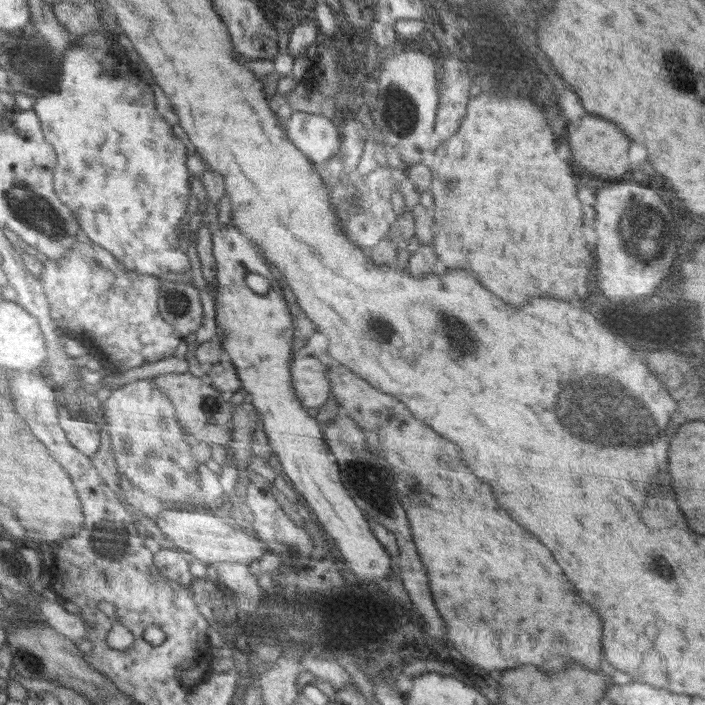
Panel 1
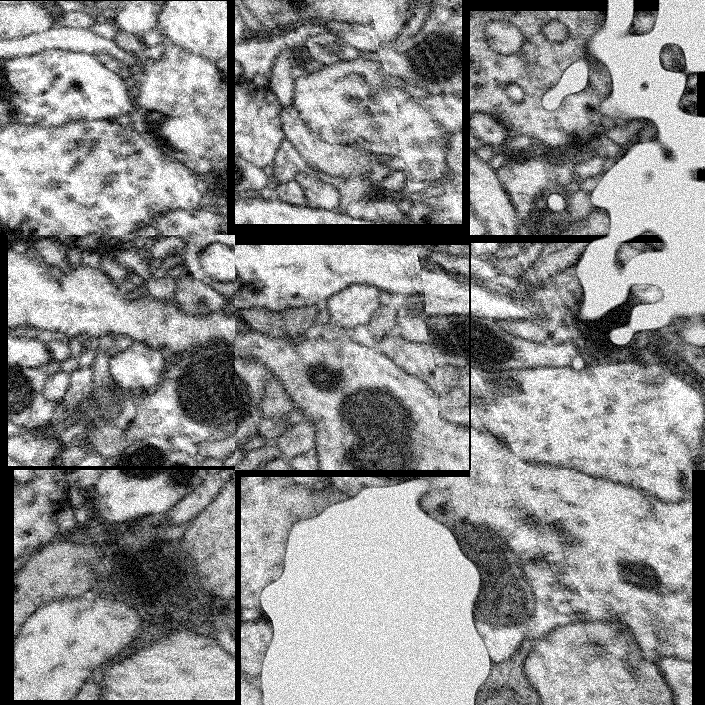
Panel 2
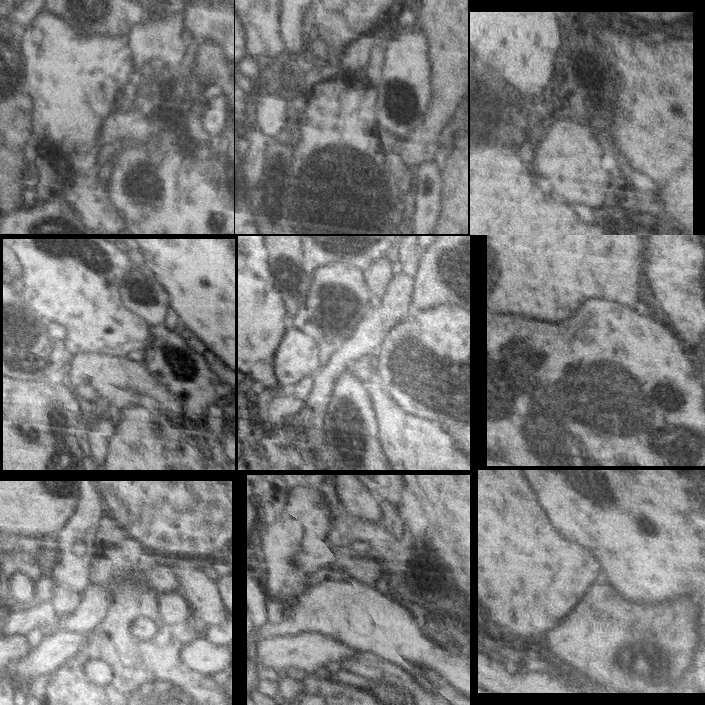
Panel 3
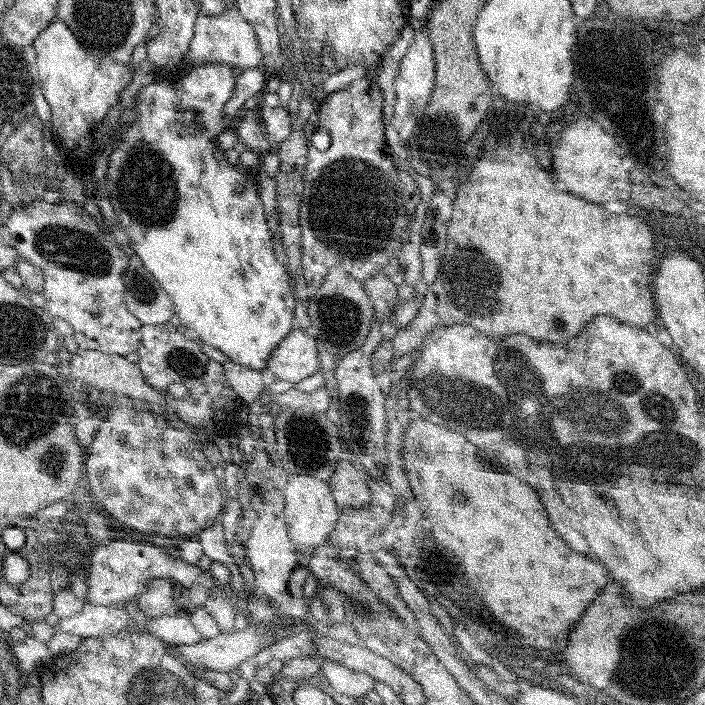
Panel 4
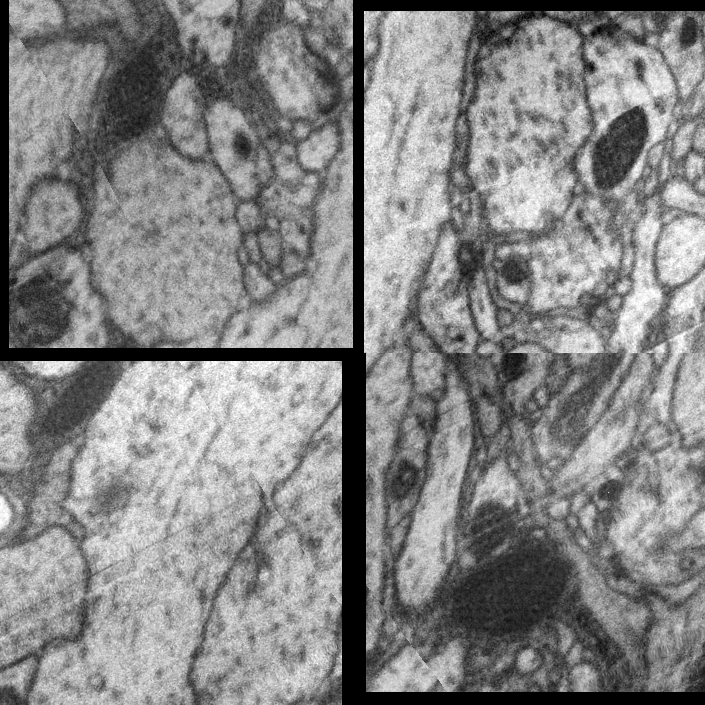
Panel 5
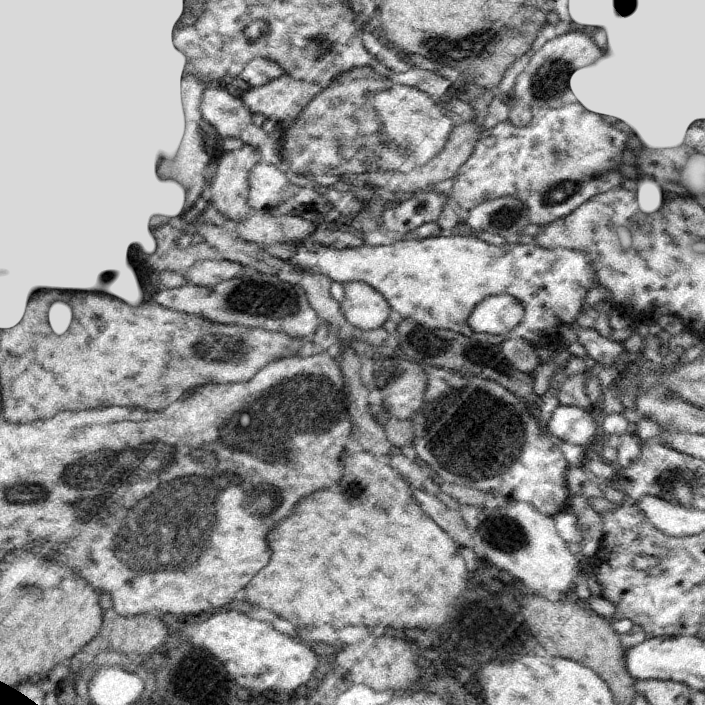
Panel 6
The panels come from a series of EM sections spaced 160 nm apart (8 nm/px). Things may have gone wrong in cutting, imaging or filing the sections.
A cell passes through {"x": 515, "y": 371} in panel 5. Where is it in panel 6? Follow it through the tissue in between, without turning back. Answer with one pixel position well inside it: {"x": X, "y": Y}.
{"x": 463, "y": 139}

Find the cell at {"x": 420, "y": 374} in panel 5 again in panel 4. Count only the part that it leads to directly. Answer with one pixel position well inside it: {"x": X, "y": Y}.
{"x": 297, "y": 359}

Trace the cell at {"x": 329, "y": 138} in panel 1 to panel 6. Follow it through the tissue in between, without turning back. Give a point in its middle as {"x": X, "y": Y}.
{"x": 576, "y": 425}

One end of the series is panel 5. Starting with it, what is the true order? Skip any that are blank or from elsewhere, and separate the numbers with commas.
5, 1, 2, 6, 3, 4

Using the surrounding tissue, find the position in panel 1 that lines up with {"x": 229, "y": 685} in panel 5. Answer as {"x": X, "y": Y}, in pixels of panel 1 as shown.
{"x": 562, "y": 633}

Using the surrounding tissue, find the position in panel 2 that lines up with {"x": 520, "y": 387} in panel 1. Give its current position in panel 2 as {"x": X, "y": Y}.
{"x": 446, "y": 492}

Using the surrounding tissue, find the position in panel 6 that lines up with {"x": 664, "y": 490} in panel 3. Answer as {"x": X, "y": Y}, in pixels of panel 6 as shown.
{"x": 48, "y": 527}

